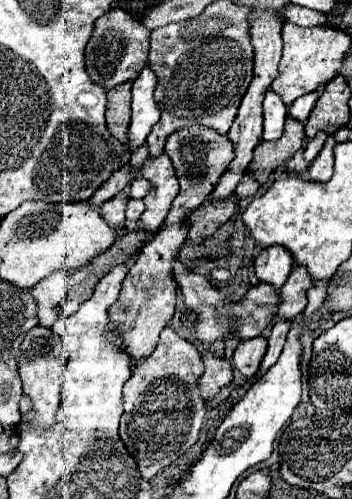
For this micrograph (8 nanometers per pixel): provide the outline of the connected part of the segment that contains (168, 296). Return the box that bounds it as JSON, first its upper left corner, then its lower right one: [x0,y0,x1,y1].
[109,127,233,361]

